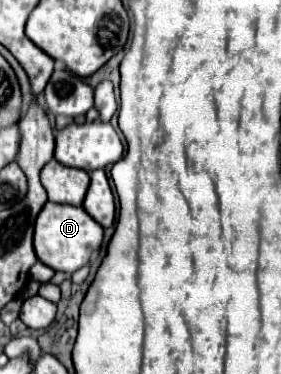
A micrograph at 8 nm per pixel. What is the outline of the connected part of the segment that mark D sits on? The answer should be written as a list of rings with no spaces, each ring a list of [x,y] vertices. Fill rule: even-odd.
[[[47,201],[41,209],[35,223],[35,253],[41,263],[55,271],[73,273],[85,267],[91,259],[91,253],[97,251],[103,243],[103,227],[91,219],[91,215],[83,207],[73,205],[57,205]]]

